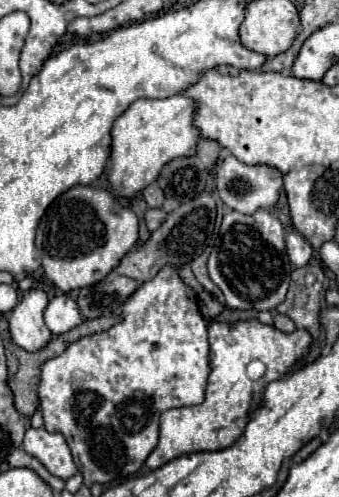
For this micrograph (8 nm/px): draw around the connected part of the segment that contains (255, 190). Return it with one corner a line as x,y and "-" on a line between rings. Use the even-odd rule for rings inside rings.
229,155
227,159
223,159
219,163
215,181
217,181
217,191
219,191
221,201
229,209
239,211
243,215
253,215
257,209
275,207
279,201
279,193
283,189
283,175
277,169
273,169
269,165
247,165
247,163
241,163
239,159
235,159
233,155

